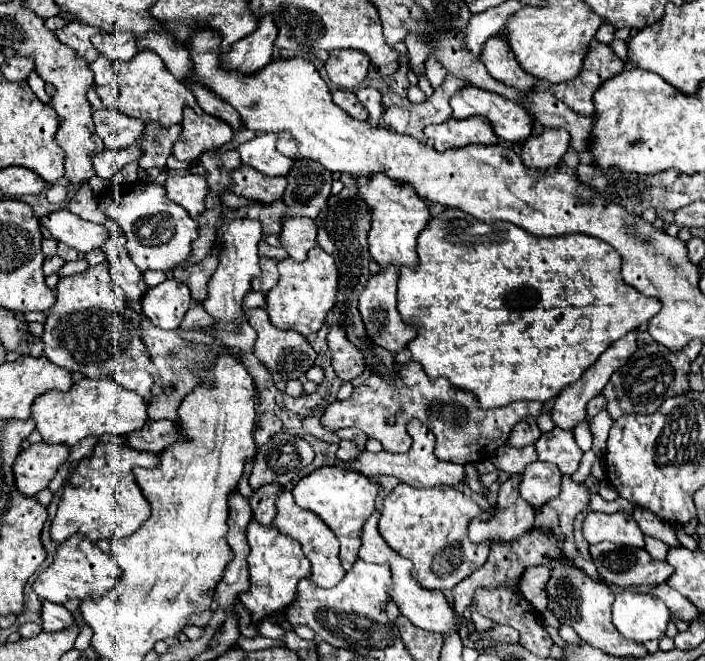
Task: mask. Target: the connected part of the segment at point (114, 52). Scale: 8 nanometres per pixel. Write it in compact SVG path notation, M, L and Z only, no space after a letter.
M101 32L93 36L93 46L109 60L131 60L139 50L133 32Z

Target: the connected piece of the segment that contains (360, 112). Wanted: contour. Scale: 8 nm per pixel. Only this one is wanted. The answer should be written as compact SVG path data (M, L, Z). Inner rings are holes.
M333 90L331 96L333 96L333 102L339 108L343 108L347 114L351 114L353 118L357 118L357 120L365 120L367 118L367 110L359 104L355 92L349 92L349 90Z

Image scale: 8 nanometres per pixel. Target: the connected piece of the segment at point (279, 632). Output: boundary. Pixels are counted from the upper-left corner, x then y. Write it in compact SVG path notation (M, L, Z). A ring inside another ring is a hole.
M263 620L261 624L257 624L257 630L259 630L259 634L263 634L263 636L267 636L267 638L279 638L279 636L283 636L283 628L279 626L279 624L275 624L275 622L271 622L271 620Z

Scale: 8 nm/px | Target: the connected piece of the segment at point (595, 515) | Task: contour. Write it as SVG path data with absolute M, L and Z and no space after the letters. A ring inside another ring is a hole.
M587 512L583 522L583 536L589 544L607 540L619 546L645 546L645 536L629 512Z

